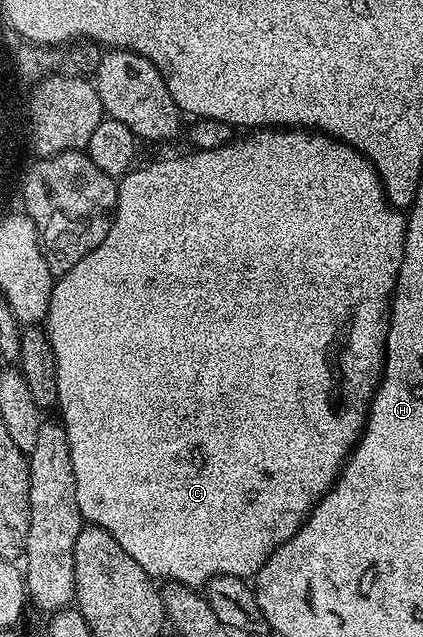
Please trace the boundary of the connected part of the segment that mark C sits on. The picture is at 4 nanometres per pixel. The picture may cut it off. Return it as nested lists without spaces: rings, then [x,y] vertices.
[[[264,127],[248,132],[243,138],[231,140],[227,145],[219,146],[215,150],[195,149],[188,152],[184,157],[167,157],[164,161],[155,161],[144,169],[132,168],[131,172],[118,182],[119,194],[114,215],[117,219],[117,231],[109,238],[109,243],[101,247],[101,251],[97,251],[89,263],[85,263],[81,271],[64,273],[52,284],[45,332],[57,363],[57,413],[60,413],[58,416],[61,418],[63,430],[67,432],[69,455],[73,459],[73,475],[77,479],[77,507],[81,507],[84,522],[109,531],[109,535],[113,535],[113,539],[121,543],[121,551],[133,558],[140,565],[141,571],[148,573],[152,579],[163,583],[175,582],[190,587],[203,587],[211,578],[221,575],[254,578],[260,567],[269,559],[269,555],[273,555],[273,551],[281,547],[281,543],[285,543],[299,531],[312,507],[331,490],[348,455],[358,445],[359,436],[363,433],[363,424],[367,421],[371,397],[379,384],[379,378],[383,375],[387,326],[391,324],[391,299],[395,292],[395,280],[403,262],[407,218],[387,201],[381,179],[369,163],[369,159],[358,153],[353,146],[336,141],[326,133],[308,131],[302,127]]]

